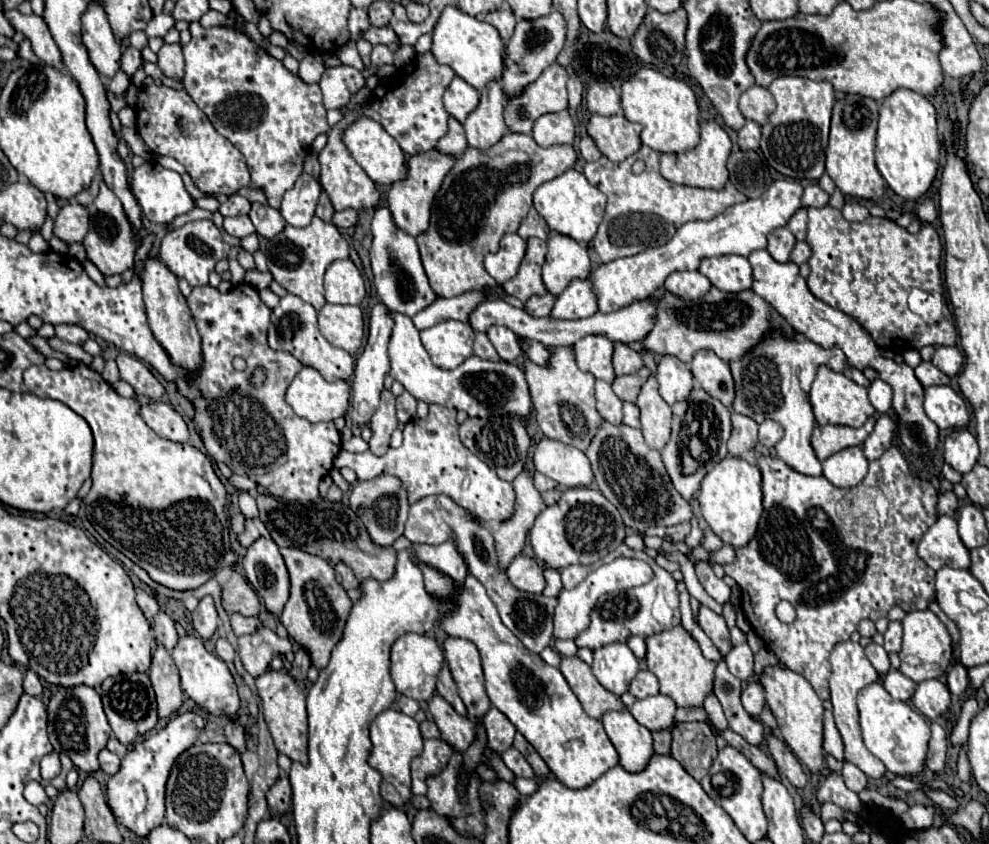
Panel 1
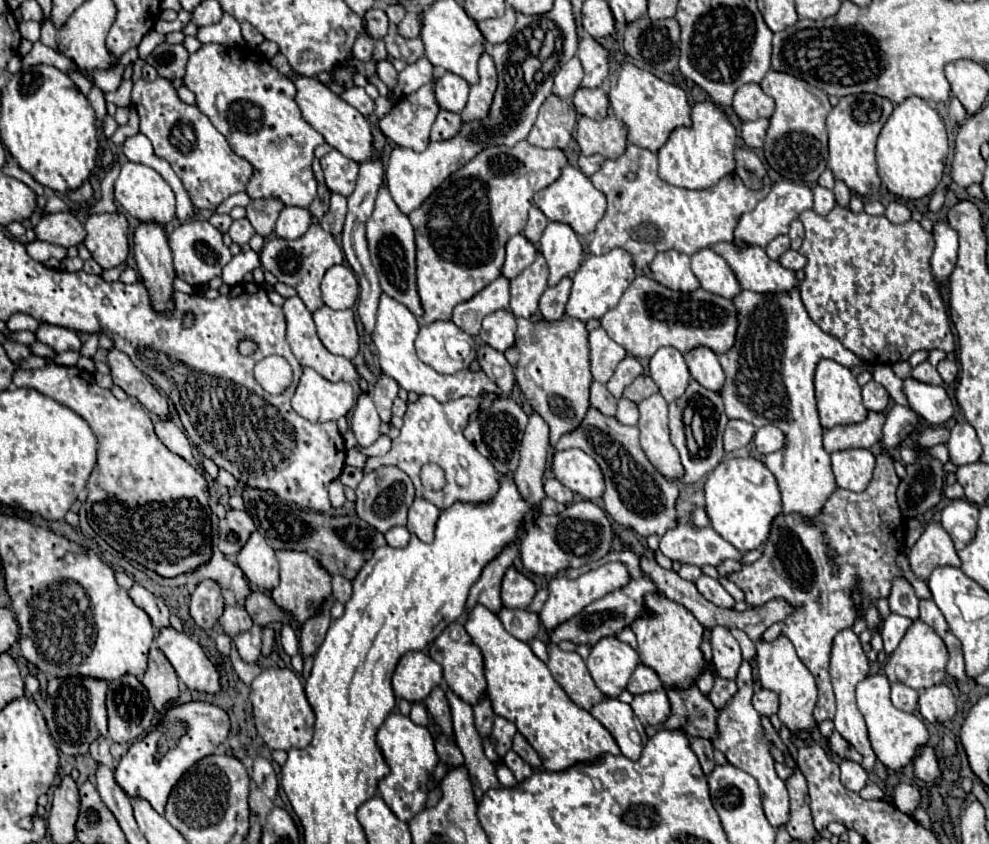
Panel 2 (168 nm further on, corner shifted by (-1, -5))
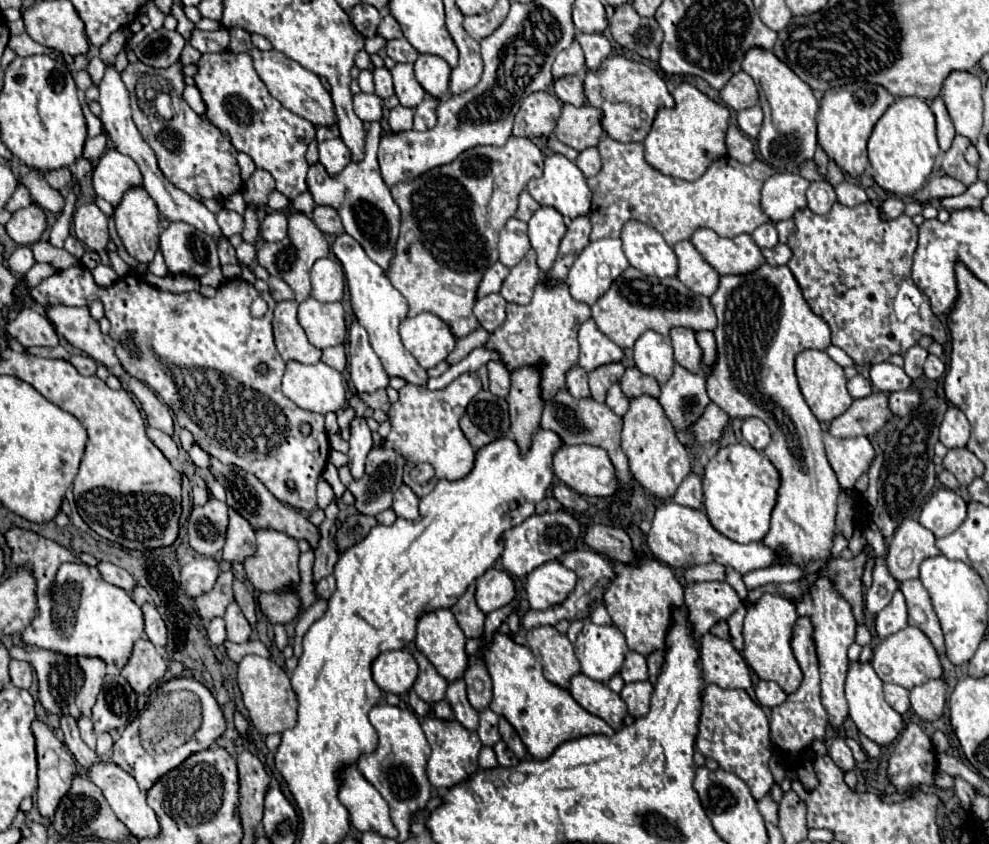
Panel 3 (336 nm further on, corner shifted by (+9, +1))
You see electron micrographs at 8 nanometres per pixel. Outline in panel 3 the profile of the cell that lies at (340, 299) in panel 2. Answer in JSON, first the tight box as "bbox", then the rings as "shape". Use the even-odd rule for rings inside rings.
{"bbox":[311,258,345,302],"shape":[[[321,258],[311,268],[311,296],[319,302],[341,302],[345,294],[345,274],[337,260]]]}

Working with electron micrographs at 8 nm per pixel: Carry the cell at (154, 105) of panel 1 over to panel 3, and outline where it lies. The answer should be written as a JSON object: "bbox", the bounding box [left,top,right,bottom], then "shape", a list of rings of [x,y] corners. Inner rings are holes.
{"bbox":[121,62,243,202],"shape":[[[135,62],[135,64],[127,66],[127,70],[121,74],[121,78],[131,94],[133,122],[137,124],[141,136],[147,140],[147,144],[157,154],[159,168],[177,188],[181,188],[195,200],[219,200],[219,202],[227,200],[227,196],[231,196],[243,188],[241,176],[239,176],[239,164],[237,164],[237,150],[231,146],[231,142],[227,140],[227,136],[221,130],[217,130],[203,116],[195,114],[181,98],[185,82],[183,82],[183,72],[181,72],[179,64],[165,68],[165,70],[155,70],[155,68],[147,68],[143,62]],[[145,74],[163,76],[171,84],[173,110],[175,110],[171,120],[163,120],[161,116],[141,114],[141,108],[137,106],[137,98],[135,98],[135,82]]]}

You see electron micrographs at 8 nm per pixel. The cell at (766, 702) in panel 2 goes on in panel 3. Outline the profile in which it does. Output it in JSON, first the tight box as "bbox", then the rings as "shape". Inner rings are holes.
{"bbox":[755,680,787,708],"shape":[[[761,680],[757,686],[755,686],[755,696],[757,696],[757,702],[765,708],[773,708],[773,706],[779,706],[783,704],[783,700],[787,698],[787,694],[775,684],[775,682],[765,682]]]}

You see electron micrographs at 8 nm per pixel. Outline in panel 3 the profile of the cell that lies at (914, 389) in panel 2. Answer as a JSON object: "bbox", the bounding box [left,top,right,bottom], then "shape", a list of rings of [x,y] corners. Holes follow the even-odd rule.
{"bbox":[871,362,913,392],"shape":[[[881,362],[871,366],[871,384],[881,392],[899,392],[913,388],[913,380],[905,374],[903,368],[893,366],[889,362]]]}

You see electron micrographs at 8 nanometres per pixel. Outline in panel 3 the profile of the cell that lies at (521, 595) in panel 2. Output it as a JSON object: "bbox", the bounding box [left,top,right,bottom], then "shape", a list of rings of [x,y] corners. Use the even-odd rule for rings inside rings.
{"bbox":[475,568,517,614],"shape":[[[489,568],[477,582],[477,592],[475,592],[475,600],[479,604],[479,608],[489,614],[493,610],[499,610],[507,604],[511,604],[517,596],[515,584],[511,580],[511,576],[505,570],[495,570]]]}

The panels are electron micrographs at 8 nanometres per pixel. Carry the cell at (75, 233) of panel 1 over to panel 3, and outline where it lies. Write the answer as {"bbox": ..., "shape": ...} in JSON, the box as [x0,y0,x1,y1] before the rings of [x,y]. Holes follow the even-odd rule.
{"bbox":[7,204,47,246],"shape":[[[31,204],[27,208],[17,210],[7,222],[7,234],[21,246],[33,244],[41,238],[47,228],[47,214],[39,206]]]}

